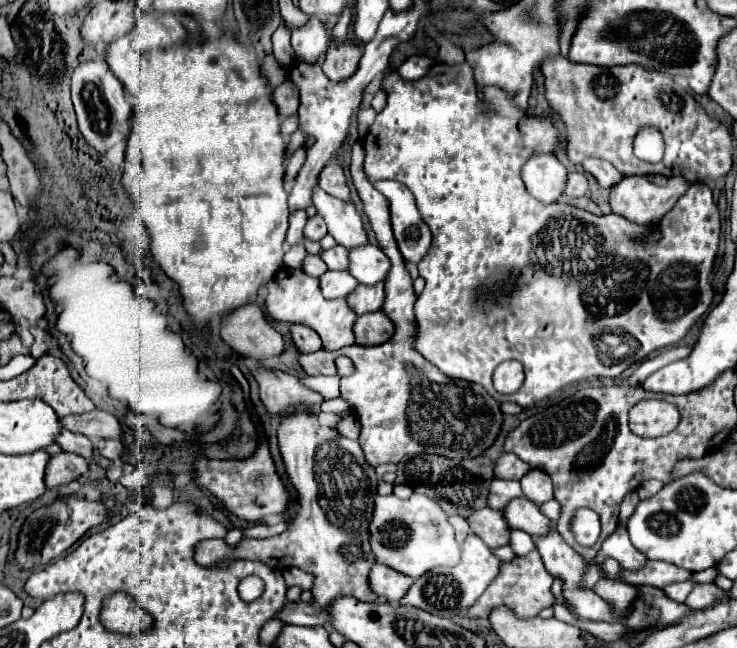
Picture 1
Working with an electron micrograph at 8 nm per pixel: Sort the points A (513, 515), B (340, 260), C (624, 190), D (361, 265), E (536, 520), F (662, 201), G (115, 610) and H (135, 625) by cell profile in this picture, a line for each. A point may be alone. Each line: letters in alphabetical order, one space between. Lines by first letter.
A E
B
C F
D
G H

